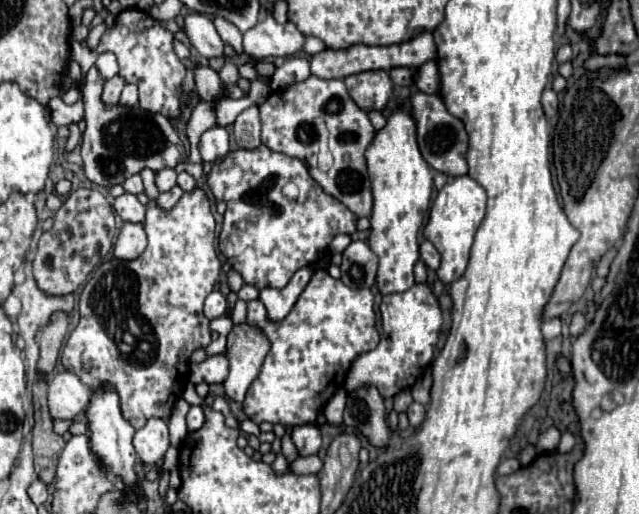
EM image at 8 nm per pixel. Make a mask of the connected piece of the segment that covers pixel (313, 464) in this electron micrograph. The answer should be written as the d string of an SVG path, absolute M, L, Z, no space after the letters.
M309 455L309 457L297 457L291 463L291 471L293 473L319 473L323 467L323 461L319 459L319 455Z

